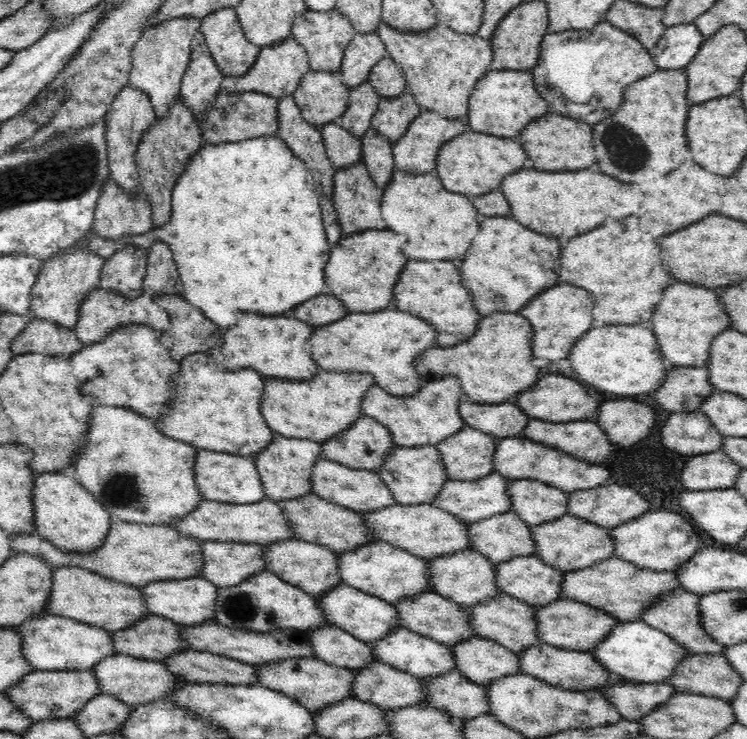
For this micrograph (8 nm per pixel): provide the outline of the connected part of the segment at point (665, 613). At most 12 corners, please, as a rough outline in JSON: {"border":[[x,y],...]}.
{"border":[[672,590],[642,621],[689,654],[726,648],[702,624],[700,595]]}

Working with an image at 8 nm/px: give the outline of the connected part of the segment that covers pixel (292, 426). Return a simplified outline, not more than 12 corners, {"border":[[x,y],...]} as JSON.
{"border":[[373,376],[263,377],[261,413],[286,438],[353,425]]}

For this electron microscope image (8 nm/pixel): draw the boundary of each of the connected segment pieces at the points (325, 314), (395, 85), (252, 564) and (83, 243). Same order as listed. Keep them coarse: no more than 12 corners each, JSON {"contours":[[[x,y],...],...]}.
{"contours":[[[326,291],[298,304],[292,317],[315,328],[348,313]],[[391,57],[376,63],[368,81],[382,98],[407,90],[404,74]],[[202,542],[199,578],[238,586],[266,572],[264,546]],[[92,231],[43,261],[27,314],[73,330],[105,259]]]}

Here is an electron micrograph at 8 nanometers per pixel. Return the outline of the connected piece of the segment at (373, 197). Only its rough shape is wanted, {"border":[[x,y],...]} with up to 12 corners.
{"border":[[363,161],[335,168],[343,236],[388,229],[383,190]]}

